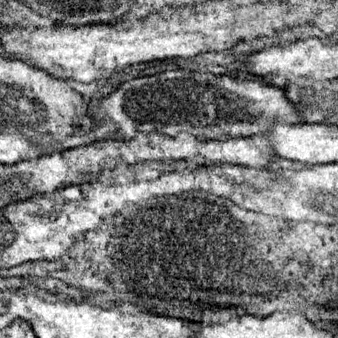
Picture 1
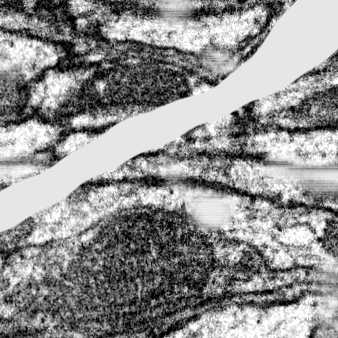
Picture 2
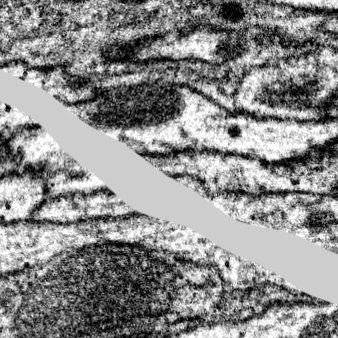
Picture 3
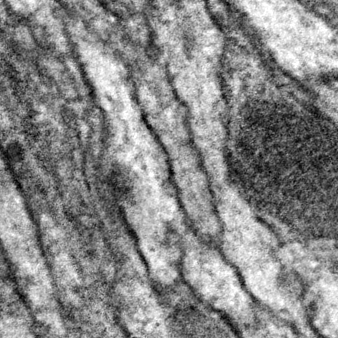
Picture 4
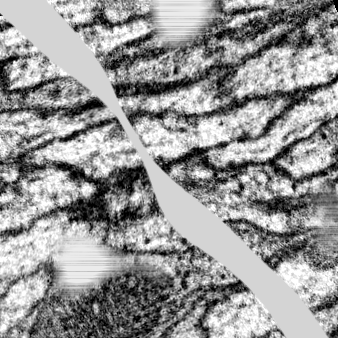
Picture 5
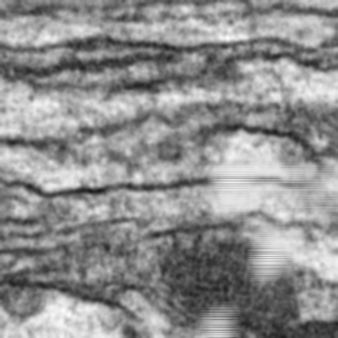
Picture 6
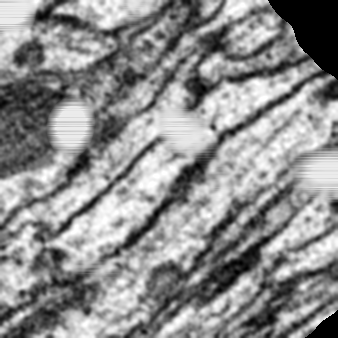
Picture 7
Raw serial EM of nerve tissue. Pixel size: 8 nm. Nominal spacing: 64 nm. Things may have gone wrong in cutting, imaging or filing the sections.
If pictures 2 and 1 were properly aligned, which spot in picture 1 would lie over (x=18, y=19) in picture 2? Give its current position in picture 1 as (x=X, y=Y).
(x=282, y=27)

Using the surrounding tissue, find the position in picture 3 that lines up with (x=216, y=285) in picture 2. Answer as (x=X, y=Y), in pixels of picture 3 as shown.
(x=187, y=309)

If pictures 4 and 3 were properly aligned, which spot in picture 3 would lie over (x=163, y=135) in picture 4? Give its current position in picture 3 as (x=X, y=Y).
(x=190, y=161)

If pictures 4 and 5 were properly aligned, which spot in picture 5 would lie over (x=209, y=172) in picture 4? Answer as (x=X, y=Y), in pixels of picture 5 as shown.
(x=120, y=223)

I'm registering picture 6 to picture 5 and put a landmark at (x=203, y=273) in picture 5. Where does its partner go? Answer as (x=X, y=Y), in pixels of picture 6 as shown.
(x=120, y=272)

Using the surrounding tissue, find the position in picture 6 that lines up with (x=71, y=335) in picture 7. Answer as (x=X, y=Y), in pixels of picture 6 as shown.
(x=326, y=93)

